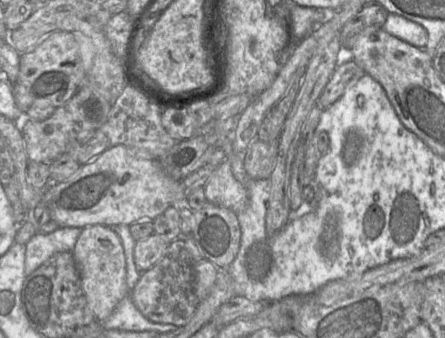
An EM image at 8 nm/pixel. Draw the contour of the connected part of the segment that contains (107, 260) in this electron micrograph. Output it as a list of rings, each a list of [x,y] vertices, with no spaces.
[[[92,225],[82,229],[72,251],[79,269],[87,302],[97,321],[105,321],[118,303],[129,296],[126,258],[118,234],[105,225]]]

